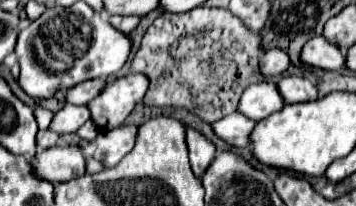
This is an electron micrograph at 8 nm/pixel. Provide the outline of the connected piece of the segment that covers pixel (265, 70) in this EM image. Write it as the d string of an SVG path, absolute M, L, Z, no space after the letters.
M269 49L261 55L259 59L259 71L261 75L265 77L275 77L275 75L281 75L285 73L289 67L289 57L285 51L281 49Z

